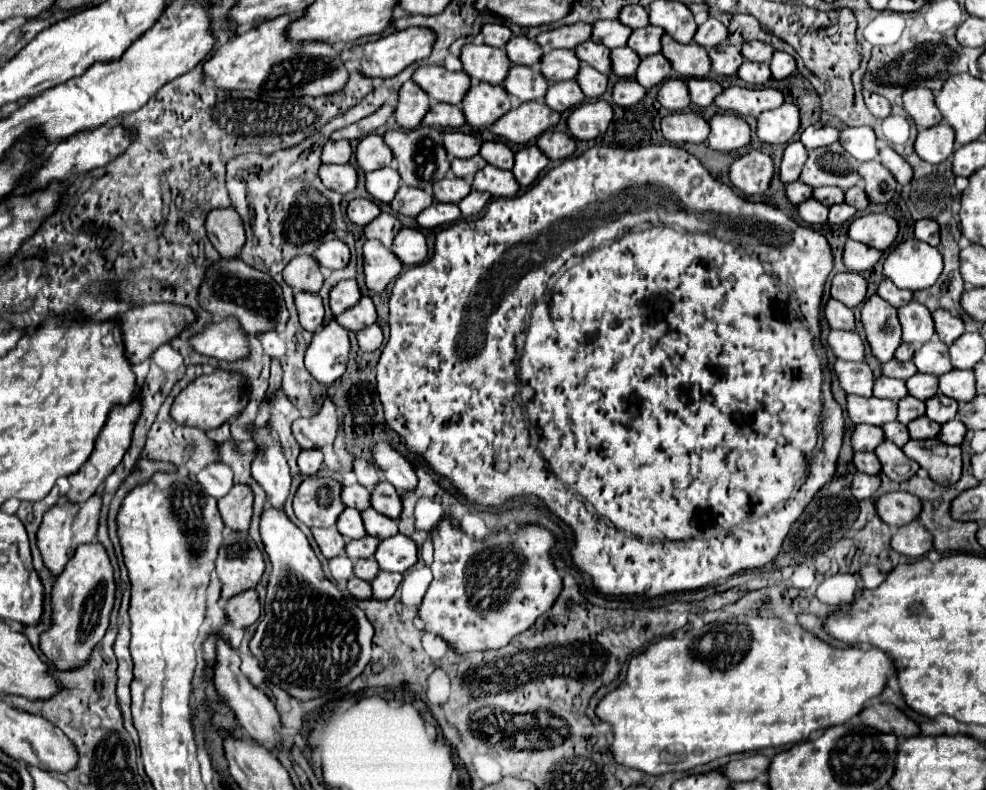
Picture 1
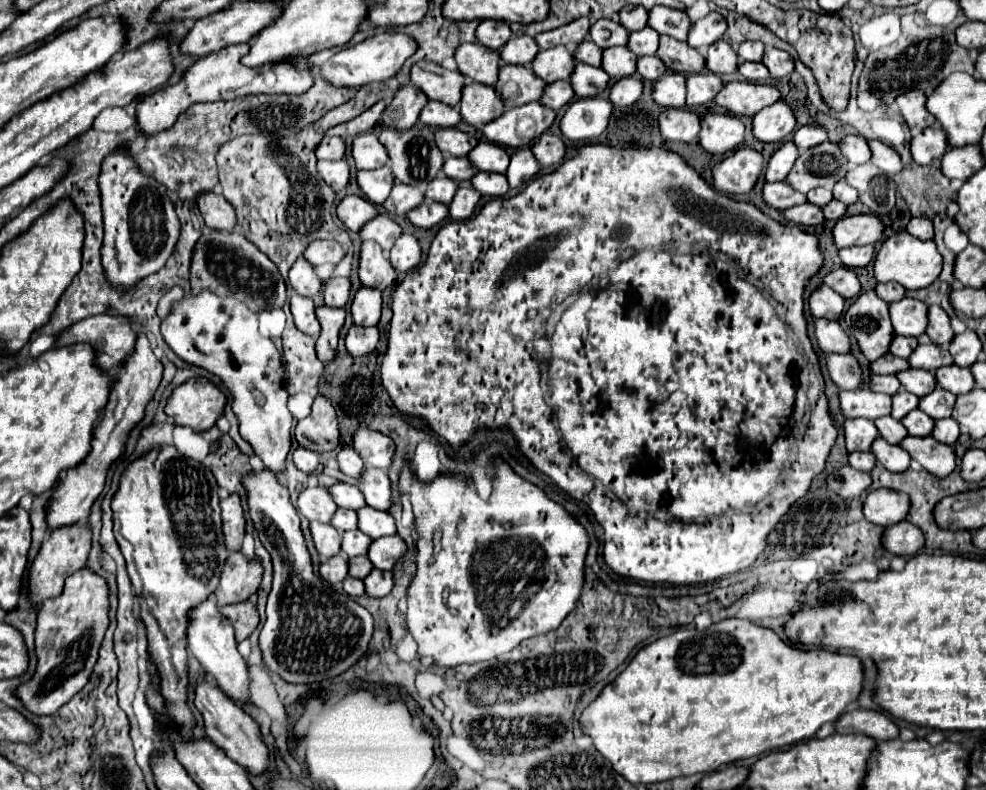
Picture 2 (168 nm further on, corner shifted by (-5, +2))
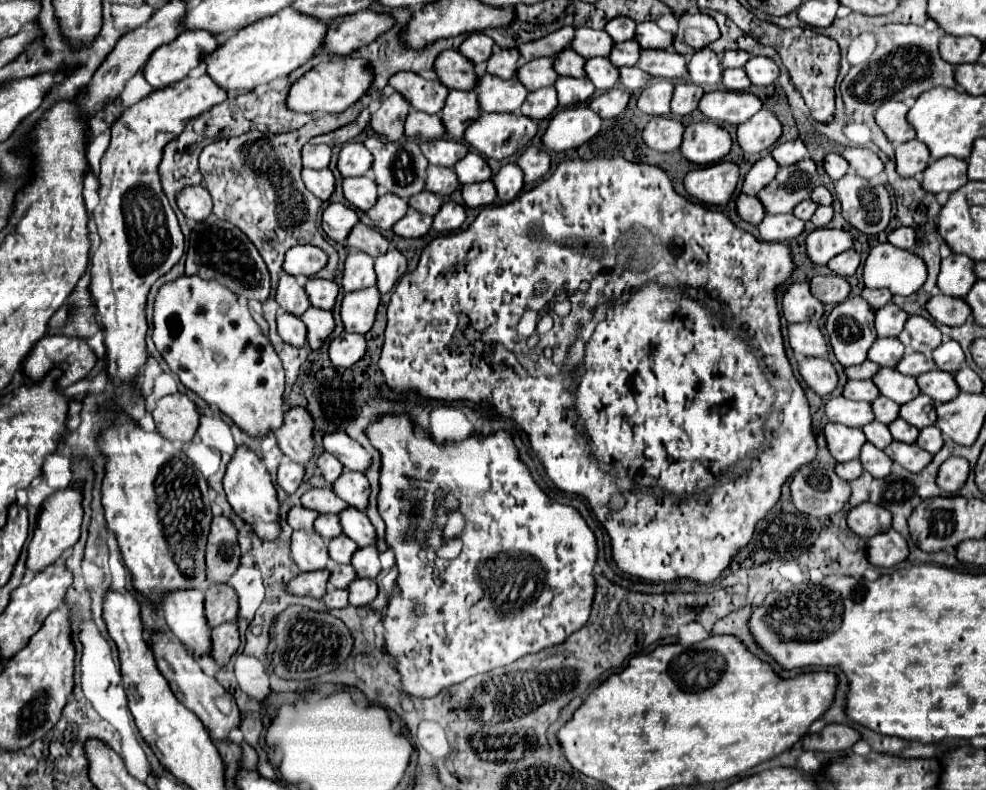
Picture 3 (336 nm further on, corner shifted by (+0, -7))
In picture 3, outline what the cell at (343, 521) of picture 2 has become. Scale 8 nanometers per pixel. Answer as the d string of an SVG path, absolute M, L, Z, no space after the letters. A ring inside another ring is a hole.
M324 513L316 519L314 529L324 537L324 539L334 539L336 535L342 533L342 525L338 523L338 515L332 513Z

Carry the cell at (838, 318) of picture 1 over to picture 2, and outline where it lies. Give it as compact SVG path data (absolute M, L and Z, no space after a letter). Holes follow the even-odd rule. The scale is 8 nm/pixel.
M821 284L809 296L809 310L811 310L813 318L837 320L843 312L843 298L839 294L835 294L829 286Z

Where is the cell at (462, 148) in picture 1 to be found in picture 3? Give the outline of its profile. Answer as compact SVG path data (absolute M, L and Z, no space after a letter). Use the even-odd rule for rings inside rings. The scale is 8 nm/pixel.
M432 139L420 143L422 153L426 155L428 163L442 165L442 167L454 167L466 153L466 145L452 139Z

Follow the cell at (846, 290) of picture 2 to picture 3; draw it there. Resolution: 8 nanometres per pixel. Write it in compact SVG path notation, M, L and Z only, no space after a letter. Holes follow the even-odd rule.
M816 275L810 281L810 289L816 299L832 305L842 303L850 295L850 285L840 275Z

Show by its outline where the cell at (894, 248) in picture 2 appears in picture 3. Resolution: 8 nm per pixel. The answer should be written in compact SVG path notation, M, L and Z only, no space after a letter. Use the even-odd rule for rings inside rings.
M892 243L876 245L864 263L864 283L868 289L890 289L892 295L916 293L928 277L926 263L920 255L894 247Z

